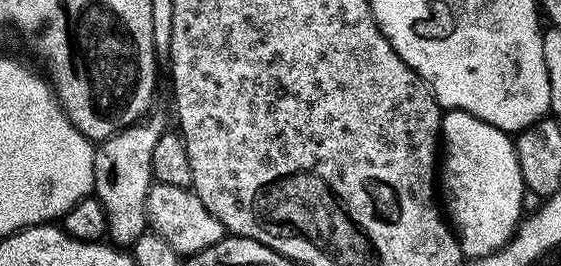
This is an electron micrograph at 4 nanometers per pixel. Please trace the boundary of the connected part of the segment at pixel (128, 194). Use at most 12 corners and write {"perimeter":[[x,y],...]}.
{"perimeter":[[157,111],[101,140],[93,194],[107,238],[148,231]]}

